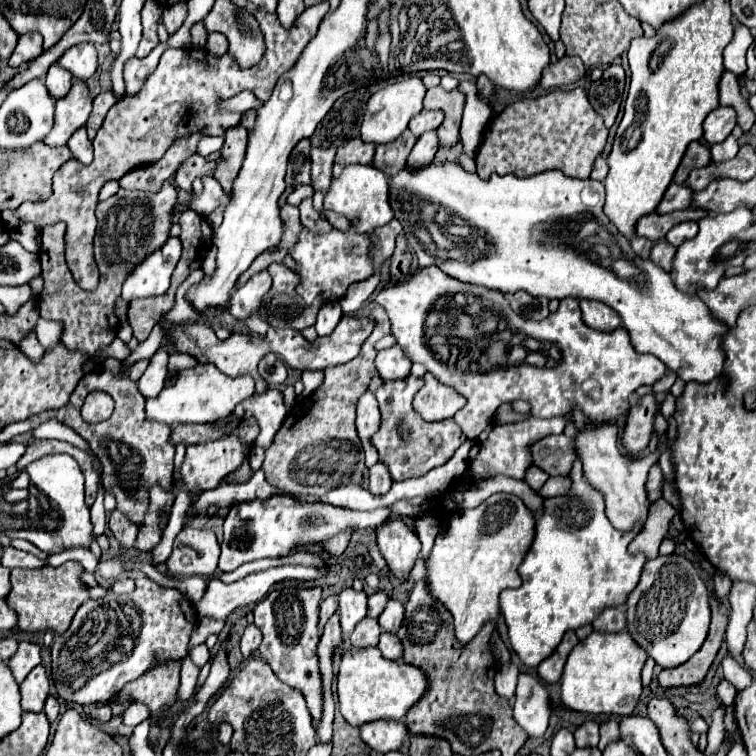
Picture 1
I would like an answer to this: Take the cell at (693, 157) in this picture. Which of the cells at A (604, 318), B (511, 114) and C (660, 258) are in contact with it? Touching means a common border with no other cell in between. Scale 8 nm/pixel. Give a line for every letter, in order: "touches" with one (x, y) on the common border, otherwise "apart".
A: apart
B: apart
C: apart

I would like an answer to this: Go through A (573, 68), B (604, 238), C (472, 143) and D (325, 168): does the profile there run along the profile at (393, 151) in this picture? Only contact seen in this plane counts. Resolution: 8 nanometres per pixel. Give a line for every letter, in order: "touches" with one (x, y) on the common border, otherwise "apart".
A: apart
B: touches (397, 172)
C: apart
D: apart

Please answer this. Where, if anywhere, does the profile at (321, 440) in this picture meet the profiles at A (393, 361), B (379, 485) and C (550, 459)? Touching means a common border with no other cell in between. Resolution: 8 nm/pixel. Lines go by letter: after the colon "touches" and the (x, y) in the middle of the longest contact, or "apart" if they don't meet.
A: touches (374, 362)
B: touches (365, 477)
C: apart

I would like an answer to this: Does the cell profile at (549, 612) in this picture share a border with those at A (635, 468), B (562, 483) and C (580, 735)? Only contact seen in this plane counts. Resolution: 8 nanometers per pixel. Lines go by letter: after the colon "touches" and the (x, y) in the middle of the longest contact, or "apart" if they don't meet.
A: touches (605, 510)
B: touches (561, 494)
C: apart

